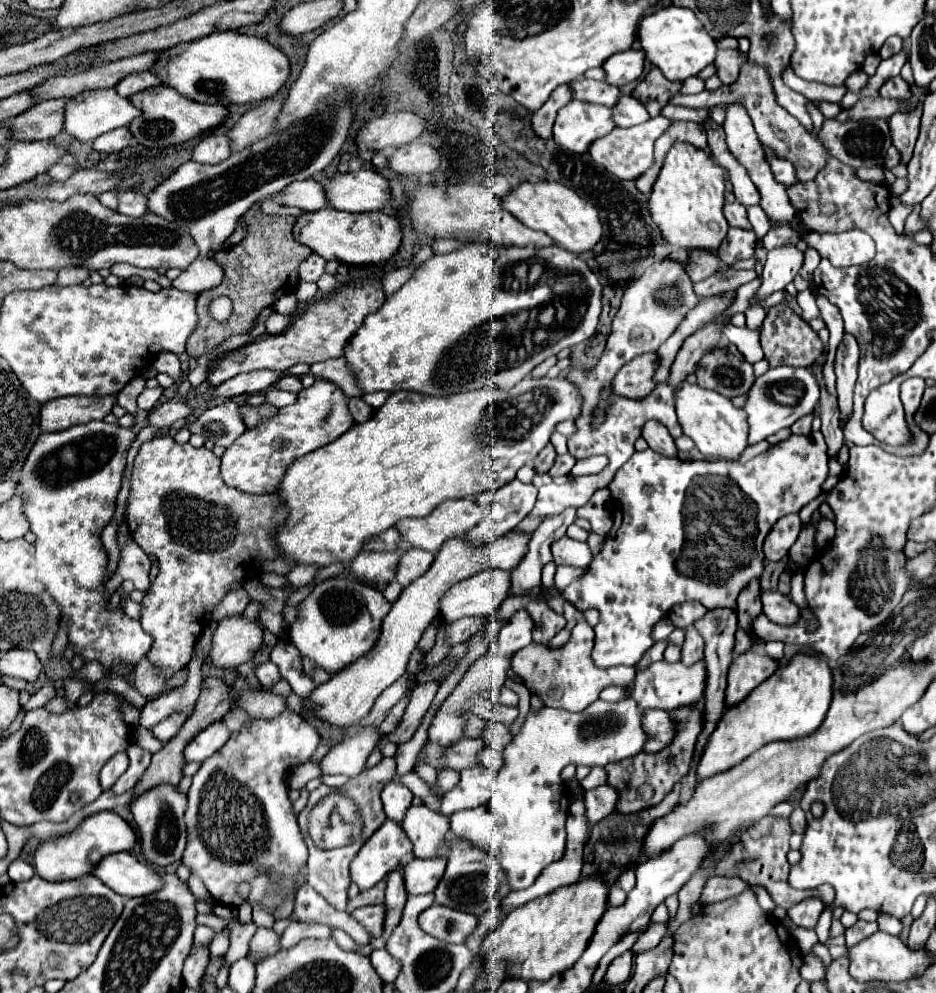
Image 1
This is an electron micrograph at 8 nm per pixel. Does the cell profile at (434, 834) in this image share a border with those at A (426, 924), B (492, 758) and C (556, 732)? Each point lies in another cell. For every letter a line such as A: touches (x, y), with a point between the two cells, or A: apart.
A: apart
B: apart
C: touches (449, 825)

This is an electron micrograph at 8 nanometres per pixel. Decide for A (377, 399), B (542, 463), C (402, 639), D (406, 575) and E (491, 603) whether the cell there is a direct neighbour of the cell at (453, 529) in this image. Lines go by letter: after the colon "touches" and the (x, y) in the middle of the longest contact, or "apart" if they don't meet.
A: apart
B: apart
C: touches (446, 541)
D: touches (421, 549)
E: apart

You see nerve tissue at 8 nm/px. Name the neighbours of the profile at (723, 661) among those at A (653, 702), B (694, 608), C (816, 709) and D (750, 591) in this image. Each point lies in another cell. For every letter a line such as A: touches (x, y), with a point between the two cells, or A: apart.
A: touches (705, 680)
B: touches (700, 617)
C: touches (711, 732)
D: touches (737, 617)

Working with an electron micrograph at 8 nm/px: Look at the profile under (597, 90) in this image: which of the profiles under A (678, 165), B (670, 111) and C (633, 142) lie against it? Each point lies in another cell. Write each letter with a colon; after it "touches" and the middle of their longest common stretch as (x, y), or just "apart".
A: apart
B: apart
C: apart

